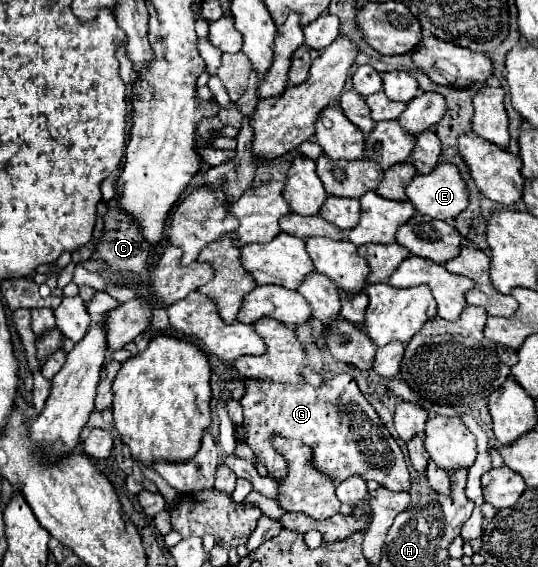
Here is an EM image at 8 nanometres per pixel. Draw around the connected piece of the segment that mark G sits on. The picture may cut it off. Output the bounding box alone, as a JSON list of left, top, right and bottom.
[240,375,410,491]

